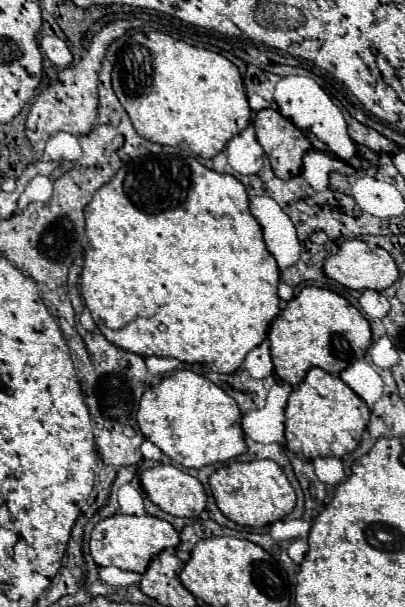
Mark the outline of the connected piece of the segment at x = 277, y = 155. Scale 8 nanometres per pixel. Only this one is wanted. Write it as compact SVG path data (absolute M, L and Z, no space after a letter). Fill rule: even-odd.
M275 108L259 110L253 126L275 174L279 178L299 174L303 156L311 148L311 142L305 138L305 134Z

